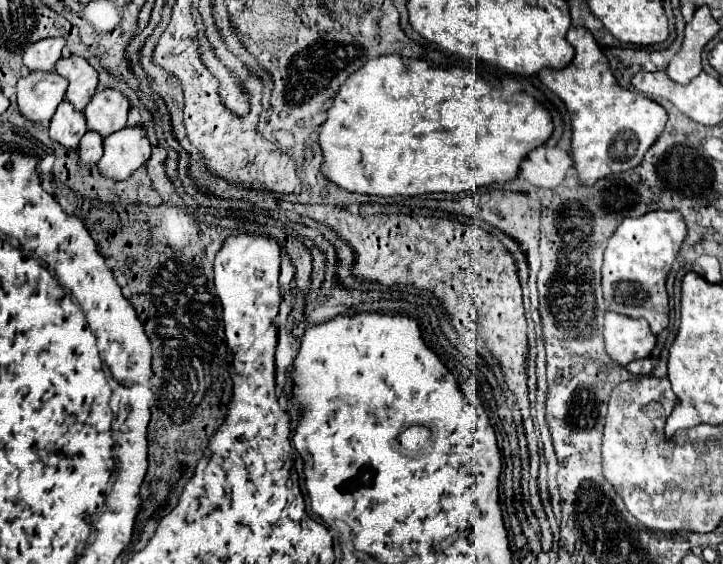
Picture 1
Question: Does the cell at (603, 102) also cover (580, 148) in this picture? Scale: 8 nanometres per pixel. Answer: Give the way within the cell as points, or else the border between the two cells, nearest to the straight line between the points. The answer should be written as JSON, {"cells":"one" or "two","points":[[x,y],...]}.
{"cells":"one","points":[[598,130]]}

